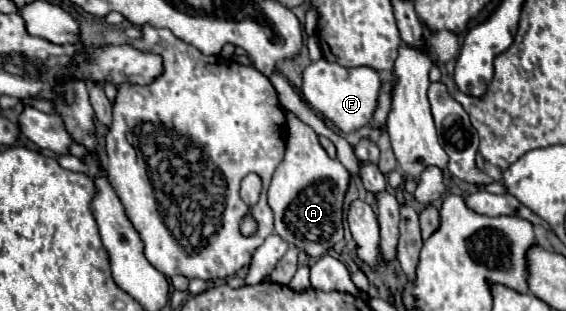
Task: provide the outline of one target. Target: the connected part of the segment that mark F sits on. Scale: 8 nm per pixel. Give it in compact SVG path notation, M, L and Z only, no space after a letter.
M325 58L309 64L301 74L301 92L305 102L313 112L321 114L323 120L329 120L339 132L353 132L371 122L379 88L381 76L373 68L343 68L337 62L327 62Z

